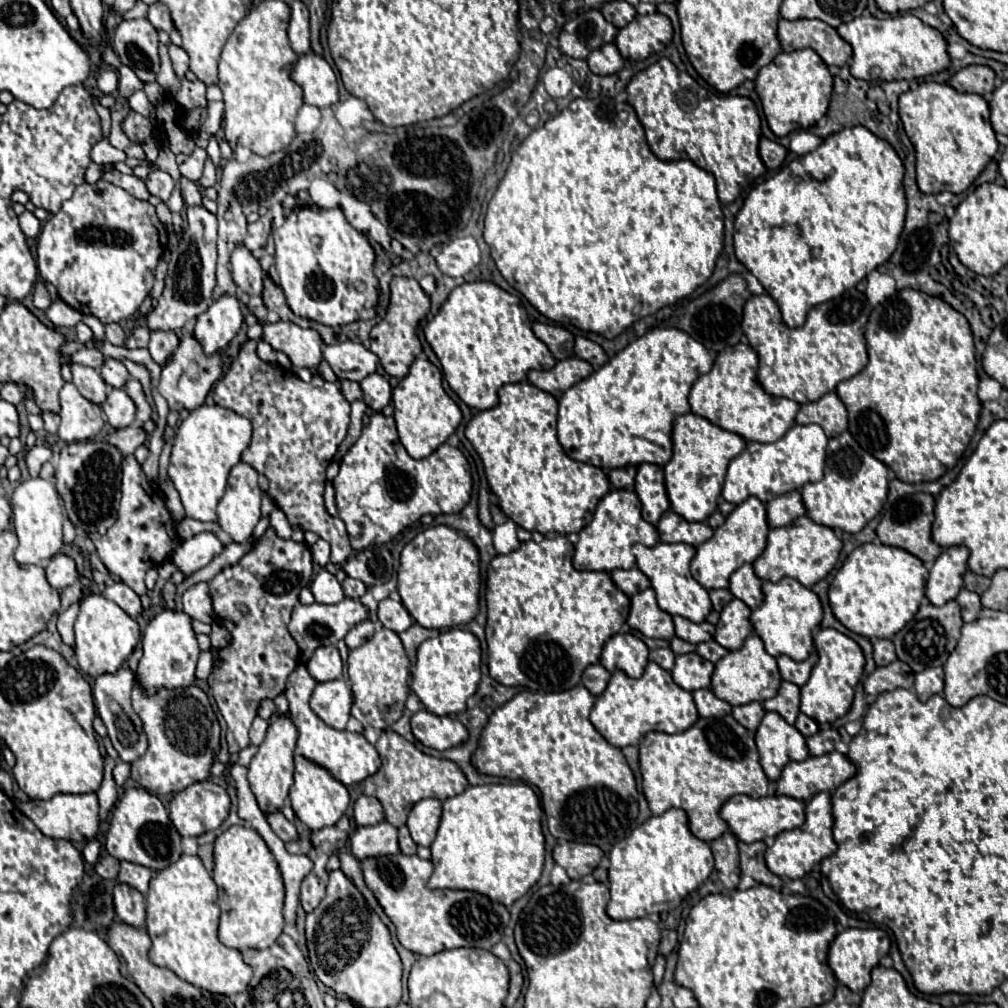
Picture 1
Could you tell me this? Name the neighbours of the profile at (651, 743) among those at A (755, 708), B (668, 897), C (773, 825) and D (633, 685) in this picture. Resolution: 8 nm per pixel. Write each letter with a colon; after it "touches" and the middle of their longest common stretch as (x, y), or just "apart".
A: touches (742, 724)
B: touches (687, 821)
C: touches (732, 796)
D: touches (666, 732)

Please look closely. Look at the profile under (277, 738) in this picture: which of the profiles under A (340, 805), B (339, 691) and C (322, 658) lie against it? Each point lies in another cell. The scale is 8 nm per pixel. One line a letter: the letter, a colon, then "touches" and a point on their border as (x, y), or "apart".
A: touches (292, 775)
B: apart
C: apart

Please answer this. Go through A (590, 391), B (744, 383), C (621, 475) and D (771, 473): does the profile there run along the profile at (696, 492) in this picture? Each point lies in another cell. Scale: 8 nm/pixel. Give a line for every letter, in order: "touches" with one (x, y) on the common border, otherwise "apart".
A: touches (671, 435)
B: touches (719, 426)
C: apart
D: touches (727, 468)

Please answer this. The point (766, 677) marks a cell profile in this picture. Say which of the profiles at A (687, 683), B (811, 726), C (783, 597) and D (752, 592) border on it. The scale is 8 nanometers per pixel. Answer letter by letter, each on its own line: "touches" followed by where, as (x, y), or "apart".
A: touches (712, 675)
B: apart
C: touches (764, 646)
D: apart

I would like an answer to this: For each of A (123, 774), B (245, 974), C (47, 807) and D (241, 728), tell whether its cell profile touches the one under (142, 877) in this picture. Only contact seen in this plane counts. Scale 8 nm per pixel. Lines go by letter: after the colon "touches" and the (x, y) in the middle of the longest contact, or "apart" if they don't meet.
A: apart
B: touches (149, 883)
C: apart
D: apart

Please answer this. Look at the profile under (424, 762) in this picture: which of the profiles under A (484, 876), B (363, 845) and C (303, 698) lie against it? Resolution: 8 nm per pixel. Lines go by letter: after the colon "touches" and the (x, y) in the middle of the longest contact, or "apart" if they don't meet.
A: touches (456, 794)
B: touches (390, 823)
C: touches (380, 762)

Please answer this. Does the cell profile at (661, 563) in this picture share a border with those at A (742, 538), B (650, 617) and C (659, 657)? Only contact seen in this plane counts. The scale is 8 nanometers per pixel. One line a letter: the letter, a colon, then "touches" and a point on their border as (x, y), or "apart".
A: touches (692, 573)
B: touches (658, 603)
C: apart

